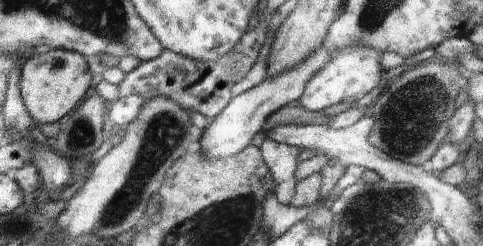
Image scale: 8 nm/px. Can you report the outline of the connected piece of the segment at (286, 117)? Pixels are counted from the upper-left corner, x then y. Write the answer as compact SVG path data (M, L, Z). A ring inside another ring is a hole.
M283 106L276 112L273 112L269 119L266 120L263 129L260 131L260 135L256 136L252 141L252 144L260 147L261 136L265 135L265 132L273 130L277 124L303 124L308 125L322 125L326 121L326 118L321 114L314 111L308 112L303 106Z

